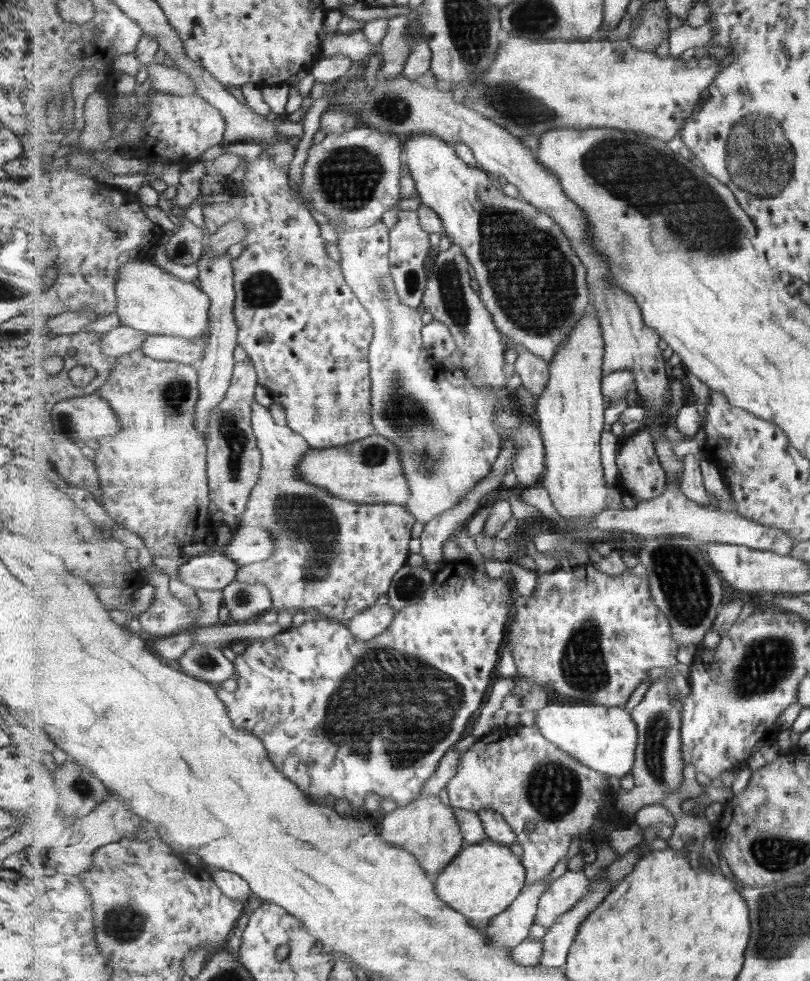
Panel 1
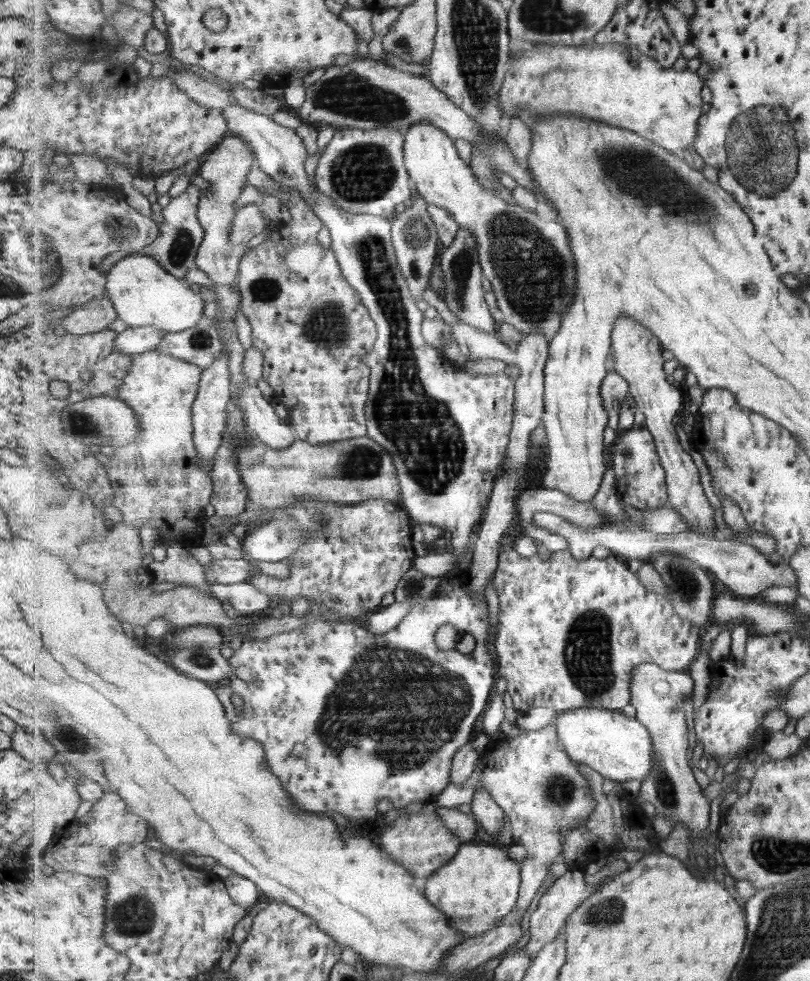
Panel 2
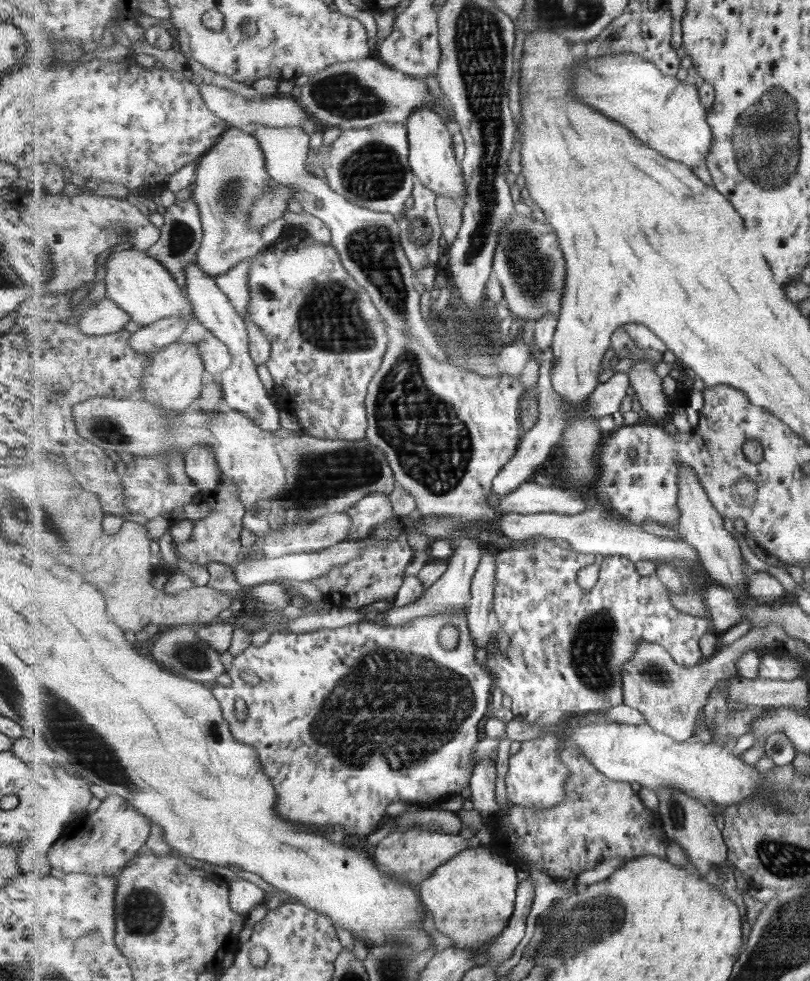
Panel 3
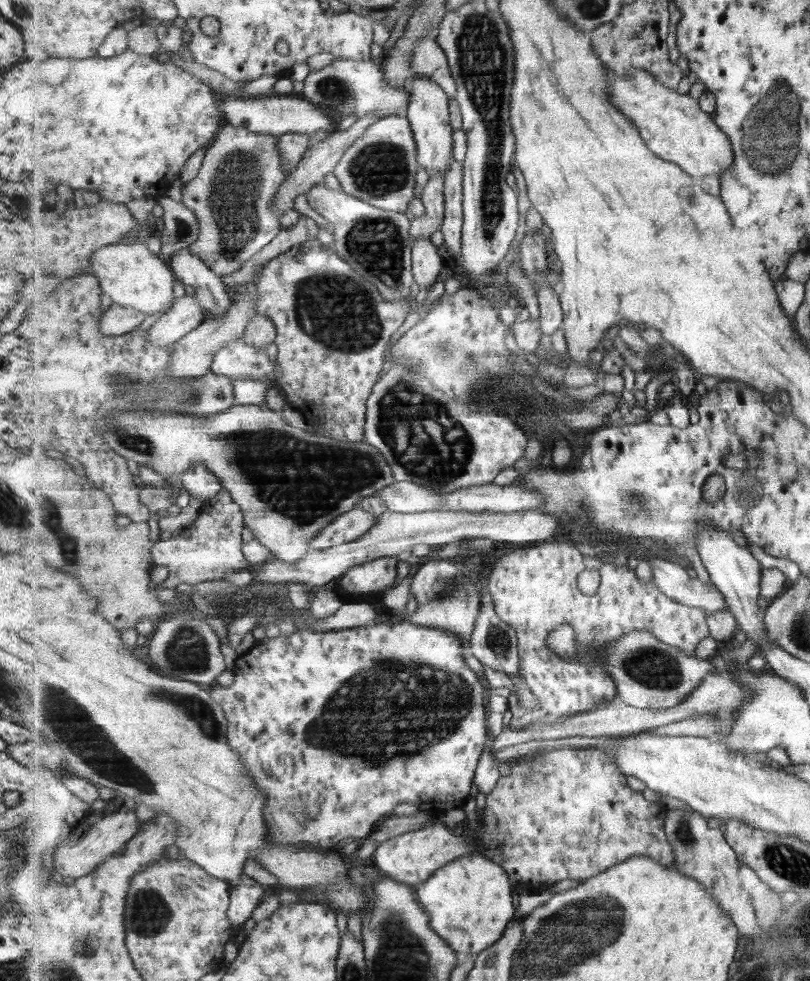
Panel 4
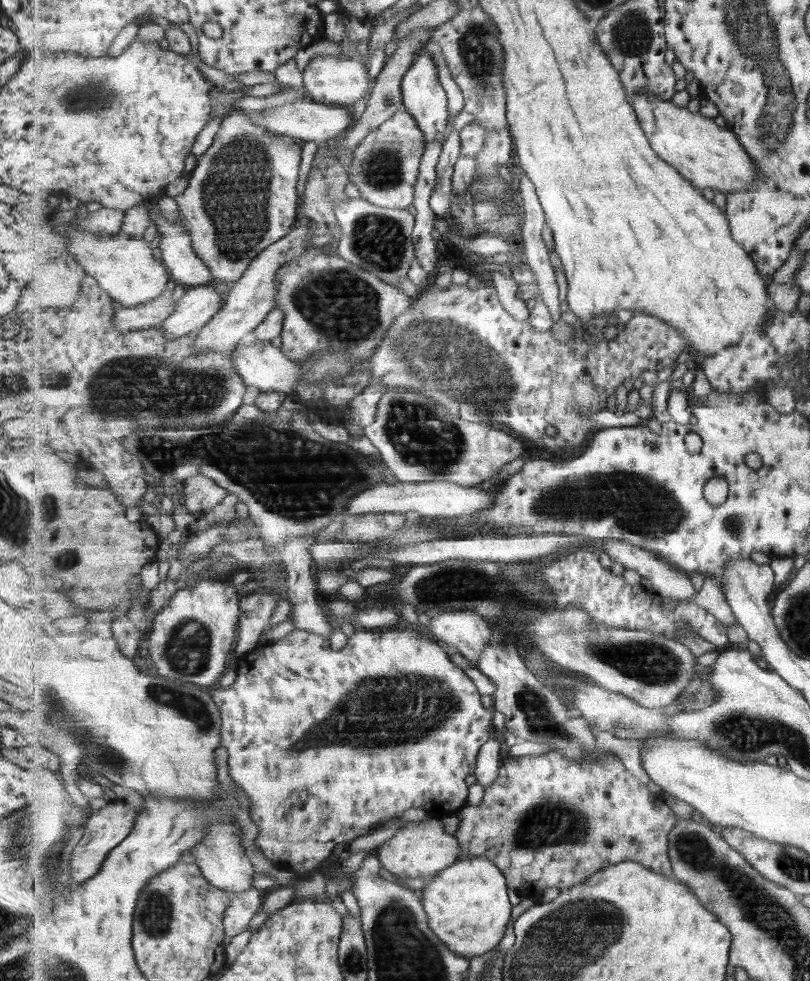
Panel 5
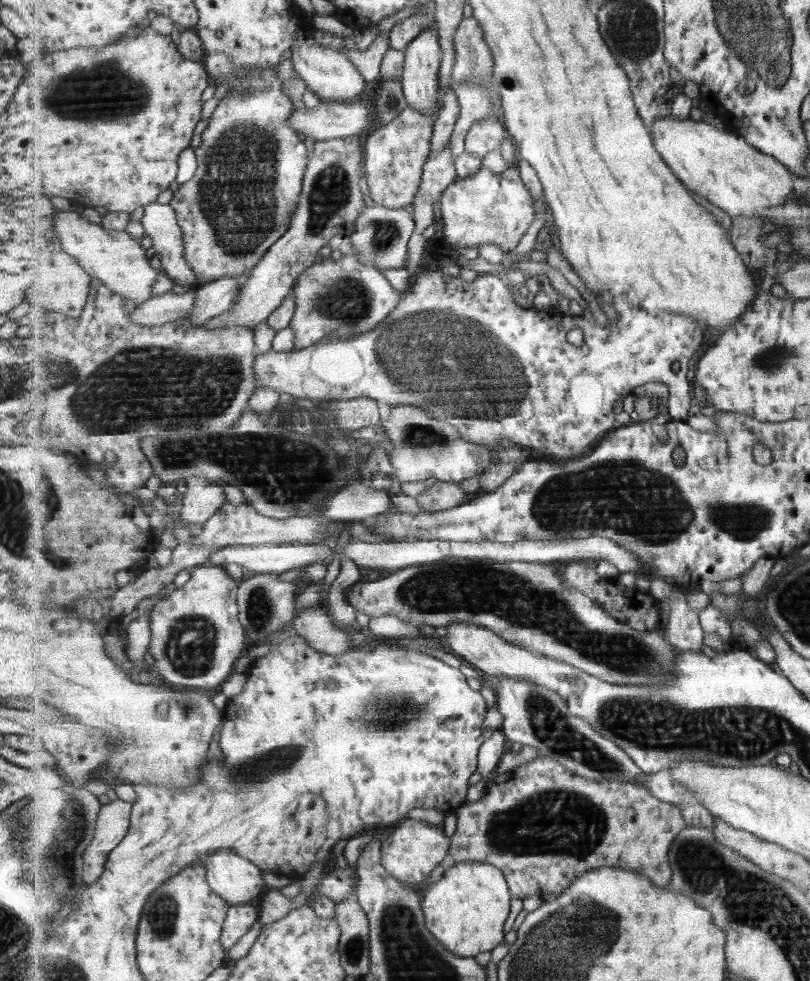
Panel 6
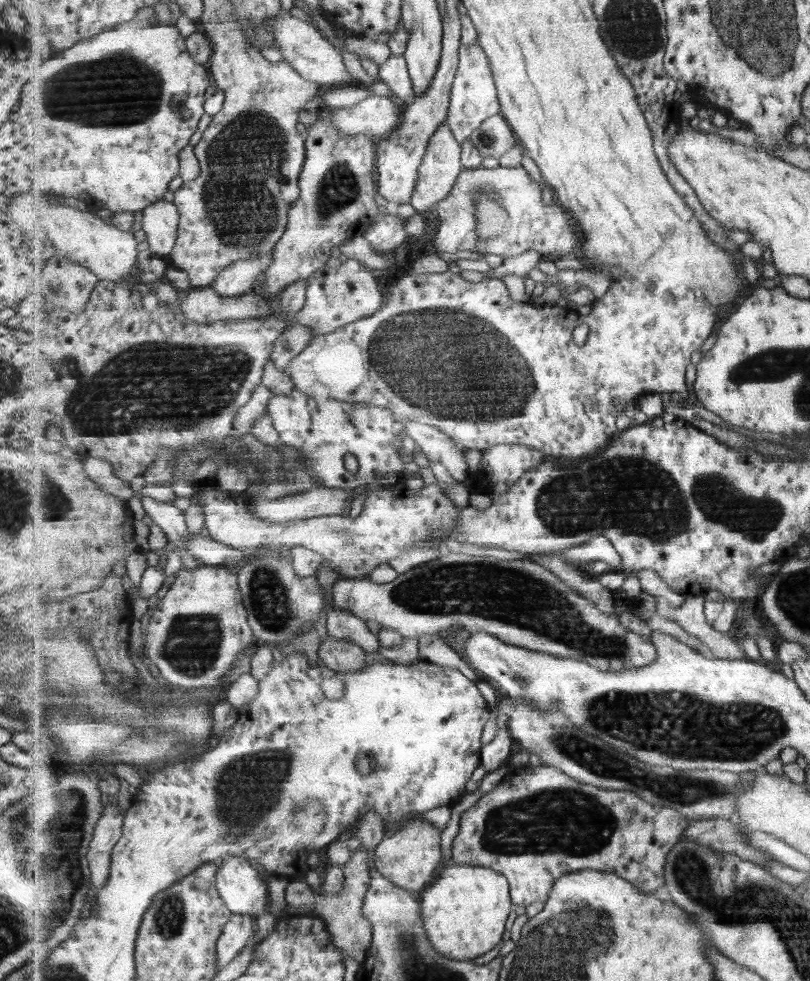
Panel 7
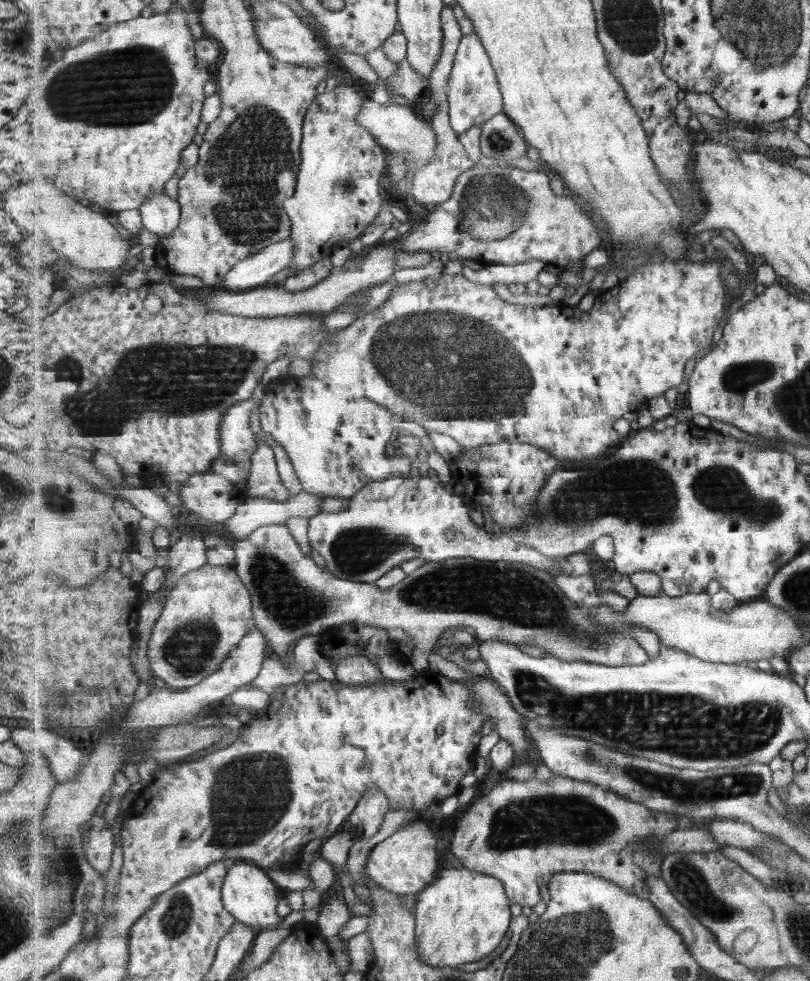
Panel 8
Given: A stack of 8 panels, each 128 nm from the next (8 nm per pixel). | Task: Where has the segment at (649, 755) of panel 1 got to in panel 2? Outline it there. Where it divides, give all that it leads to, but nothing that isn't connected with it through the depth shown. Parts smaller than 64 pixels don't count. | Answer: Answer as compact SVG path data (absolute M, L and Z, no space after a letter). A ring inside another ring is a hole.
M639 664L633 669L632 700L636 717L650 730L654 738L654 757L656 765L650 776L642 782L635 796L637 804L650 802L656 808L657 815L669 820L672 828L684 824L692 830L692 842L708 837L711 826L712 809L715 803L703 796L701 786L695 780L693 770L689 768L689 726L685 710L675 710L683 706L687 698L693 700L695 680L676 670L665 670L657 664Z

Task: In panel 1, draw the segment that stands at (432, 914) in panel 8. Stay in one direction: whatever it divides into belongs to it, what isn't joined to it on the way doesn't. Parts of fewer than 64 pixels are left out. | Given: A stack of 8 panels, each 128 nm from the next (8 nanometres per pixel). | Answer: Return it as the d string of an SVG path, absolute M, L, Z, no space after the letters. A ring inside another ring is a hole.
M479 844L464 846L455 860L442 870L435 890L441 900L464 914L477 929L486 930L495 917L515 902L526 886L526 866L507 845Z

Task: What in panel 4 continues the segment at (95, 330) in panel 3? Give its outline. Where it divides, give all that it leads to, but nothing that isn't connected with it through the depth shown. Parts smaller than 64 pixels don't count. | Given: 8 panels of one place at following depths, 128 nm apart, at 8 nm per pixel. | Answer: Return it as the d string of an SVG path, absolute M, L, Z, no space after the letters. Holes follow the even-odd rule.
M113 303L107 308L107 313L101 317L100 327L106 335L121 336L137 330L141 322L145 322L147 314L137 309L125 309L119 304Z

